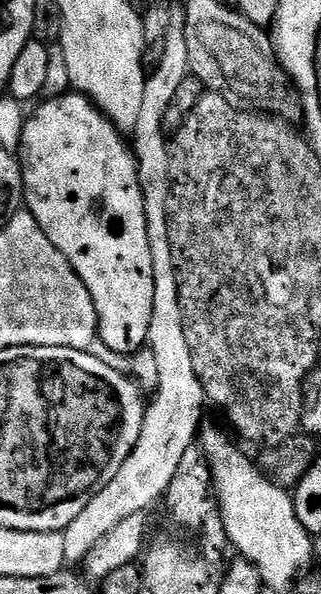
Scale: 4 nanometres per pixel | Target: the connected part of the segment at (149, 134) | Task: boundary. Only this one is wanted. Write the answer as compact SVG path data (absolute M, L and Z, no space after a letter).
M176 22L166 34L162 58L147 73L142 90L142 106L138 113L138 126L130 133L130 147L136 158L136 169L140 175L140 189L144 195L144 210L146 212L146 230L150 238L150 254L154 262L154 306L150 318L147 347L154 350L154 362L158 362L158 390L147 401L138 442L132 453L126 458L126 462L122 462L122 470L118 470L118 474L114 474L114 478L110 478L110 486L98 490L98 494L94 494L94 498L90 498L90 506L86 506L86 510L82 510L82 514L78 514L78 518L74 518L74 522L70 522L70 526L65 528L62 533L66 546L64 558L72 566L83 565L86 554L90 554L90 550L94 550L94 546L98 546L101 538L110 530L114 530L114 526L118 526L126 518L130 518L130 514L147 513L151 504L156 504L159 500L161 503L167 497L170 482L174 482L174 474L178 471L178 462L182 462L182 454L186 454L186 450L193 447L202 426L200 411L206 408L206 401L202 386L198 382L198 374L194 374L190 346L186 346L186 334L182 326L182 310L178 298L176 267L172 265L172 251L168 241L166 205L168 202L168 179L170 178L170 154L168 153L170 140L162 130L162 118L166 118L166 109L174 99L174 94L178 90L182 78L189 75L186 34L183 23Z

